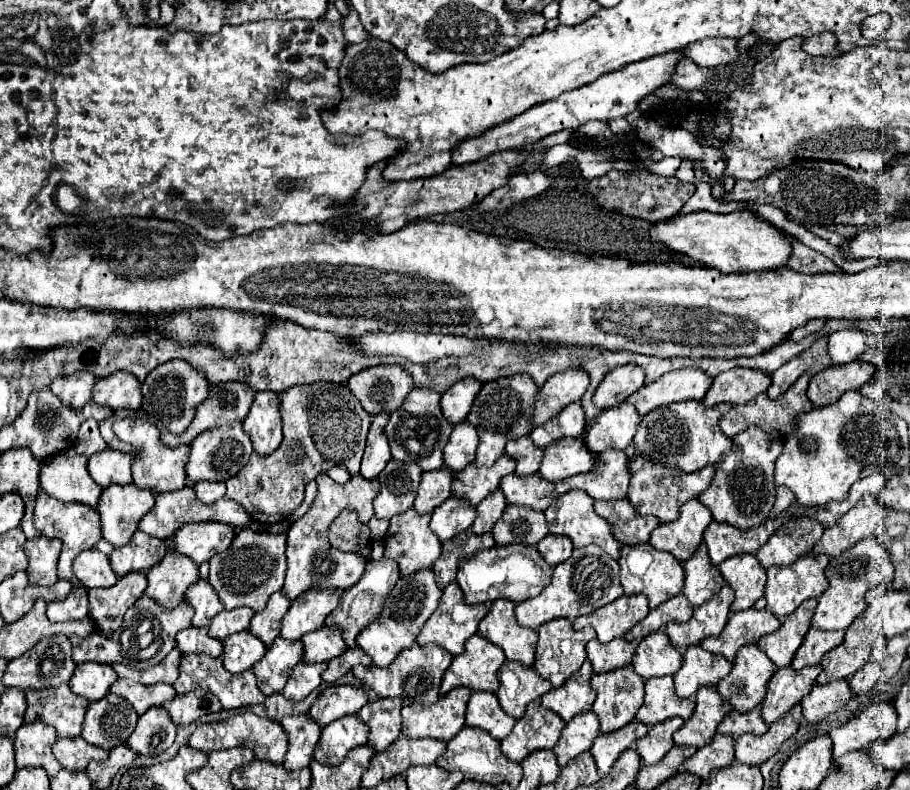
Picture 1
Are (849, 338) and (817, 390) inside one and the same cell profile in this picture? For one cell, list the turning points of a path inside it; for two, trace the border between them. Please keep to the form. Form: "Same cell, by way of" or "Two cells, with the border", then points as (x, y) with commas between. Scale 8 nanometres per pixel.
Two cells, with the border (831, 366), (839, 367), (840, 365), (847, 365), (848, 363), (852, 363), (852, 361), (857, 360)

